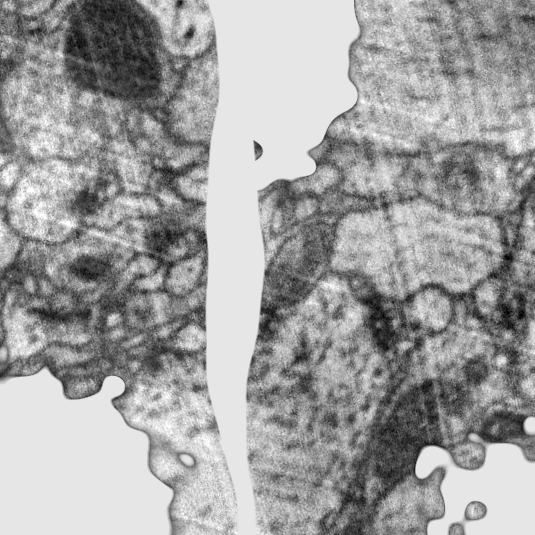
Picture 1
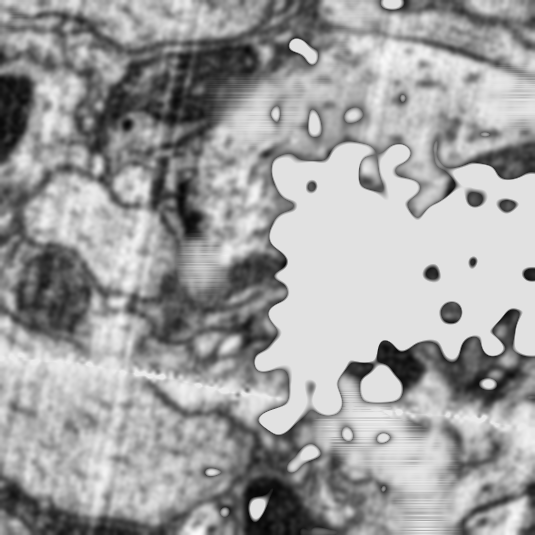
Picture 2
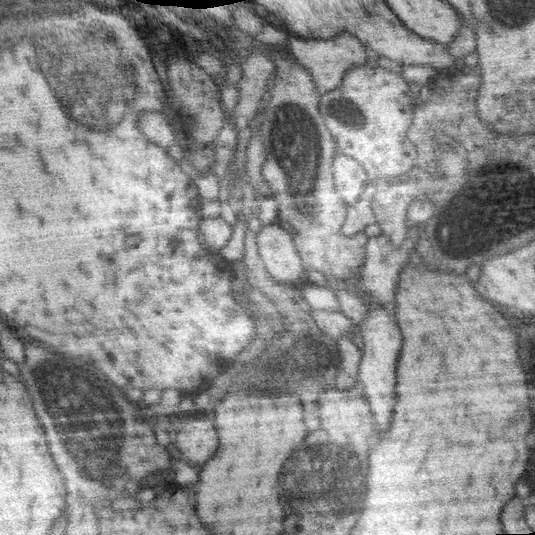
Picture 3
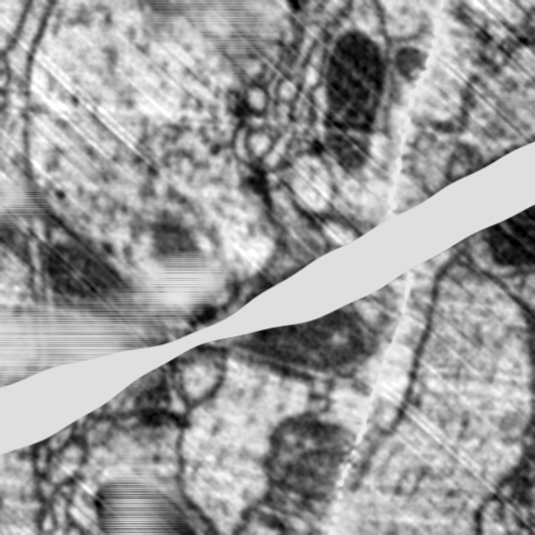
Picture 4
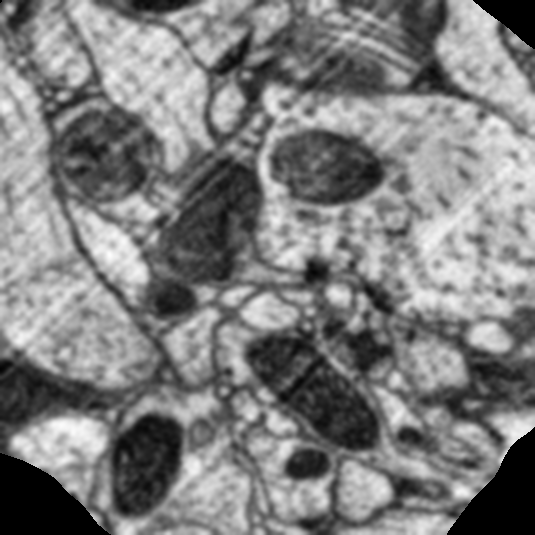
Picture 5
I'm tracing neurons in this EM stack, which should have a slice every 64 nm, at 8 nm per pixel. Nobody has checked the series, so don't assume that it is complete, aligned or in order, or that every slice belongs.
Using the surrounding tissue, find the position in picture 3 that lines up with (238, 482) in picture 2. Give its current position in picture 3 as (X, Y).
(451, 264)

